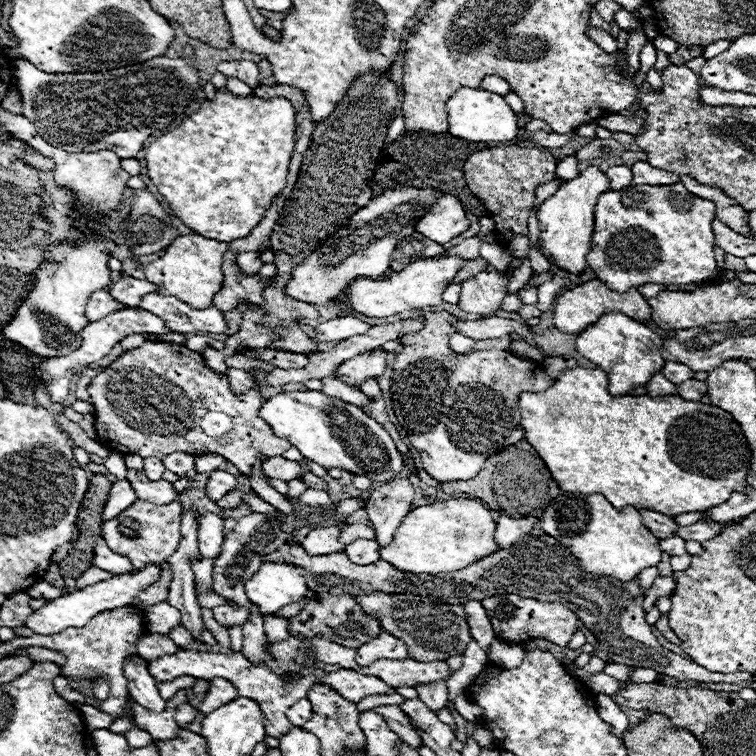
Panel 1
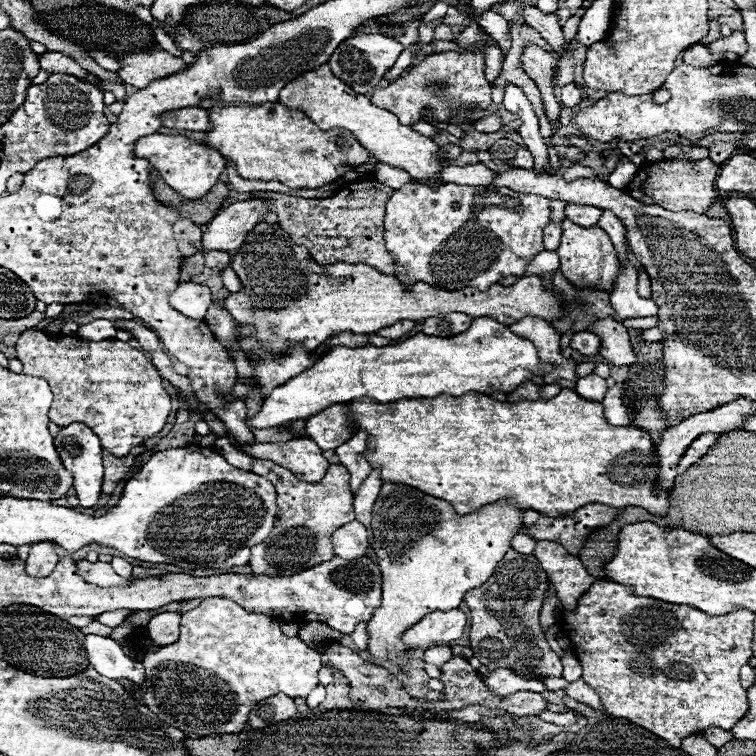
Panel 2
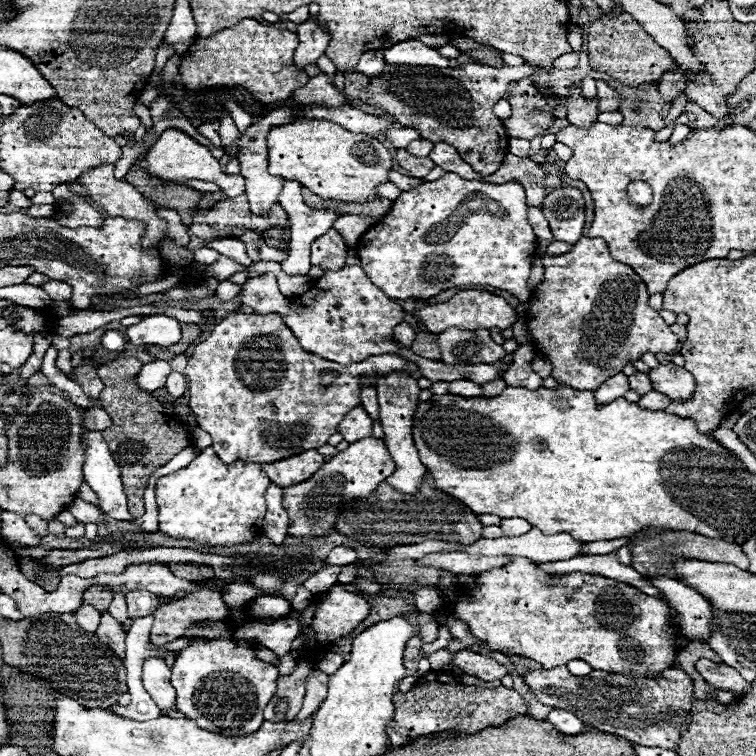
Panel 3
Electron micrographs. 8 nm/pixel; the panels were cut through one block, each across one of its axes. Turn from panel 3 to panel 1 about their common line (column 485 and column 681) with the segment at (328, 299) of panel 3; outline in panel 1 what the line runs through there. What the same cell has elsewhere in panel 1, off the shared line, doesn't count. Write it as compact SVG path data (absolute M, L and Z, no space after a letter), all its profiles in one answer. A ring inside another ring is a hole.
M666 362L664 368L660 370L660 374L664 378L668 378L670 382L674 384L682 384L684 380L690 380L692 378L692 370L690 368L684 368L684 364L672 364L672 362Z

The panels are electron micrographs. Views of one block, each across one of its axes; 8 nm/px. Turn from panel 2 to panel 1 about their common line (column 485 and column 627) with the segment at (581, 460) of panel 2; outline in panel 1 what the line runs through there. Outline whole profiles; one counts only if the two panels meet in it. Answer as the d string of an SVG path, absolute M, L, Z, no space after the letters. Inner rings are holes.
M566 368L554 384L544 392L522 392L518 398L518 410L522 412L522 428L524 428L524 440L538 452L538 456L548 466L552 478L564 492L580 492L580 494L602 494L616 510L622 510L626 506L632 506L636 510L652 510L666 516L678 516L684 512L696 512L696 510L708 510L712 506L718 506L730 498L732 492L748 492L744 478L750 466L750 448L746 444L746 438L738 426L738 422L722 408L710 406L704 402L692 402L684 400L680 396L610 396L608 394L608 376L602 370L592 368Z

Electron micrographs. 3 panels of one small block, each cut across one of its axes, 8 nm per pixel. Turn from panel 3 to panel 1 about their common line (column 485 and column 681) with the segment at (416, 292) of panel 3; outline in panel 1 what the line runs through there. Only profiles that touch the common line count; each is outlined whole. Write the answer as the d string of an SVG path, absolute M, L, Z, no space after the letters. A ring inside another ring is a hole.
M676 182L672 186L628 186L628 188L622 188L622 190L610 190L610 192L604 192L598 196L598 204L596 204L596 210L594 210L594 234L592 234L592 248L586 256L586 270L592 270L594 272L594 278L596 280L604 280L604 284L608 284L610 288L616 288L618 292L626 292L628 288L638 288L638 286L644 286L644 284L692 284L692 282L712 282L712 280L718 280L722 276L716 276L718 270L716 270L716 258L714 258L714 232L712 232L712 220L716 218L716 206L714 202L710 200L704 200L692 192L688 192L684 188L682 182Z

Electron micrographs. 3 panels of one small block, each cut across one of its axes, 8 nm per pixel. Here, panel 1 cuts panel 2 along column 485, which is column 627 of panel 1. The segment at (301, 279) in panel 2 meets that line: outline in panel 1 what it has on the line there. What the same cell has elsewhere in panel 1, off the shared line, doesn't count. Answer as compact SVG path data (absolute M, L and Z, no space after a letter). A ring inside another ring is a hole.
M588 280L588 282L580 284L580 286L574 286L574 288L568 288L568 290L560 292L556 296L556 302L554 302L554 326L560 332L576 334L582 328L586 328L588 324L596 322L602 314L608 314L608 312L620 312L620 314L626 314L628 318L634 318L638 322L646 322L650 318L650 314L652 314L652 308L636 288L630 288L628 292L614 292L614 290L610 290L608 286L604 286L598 280Z

